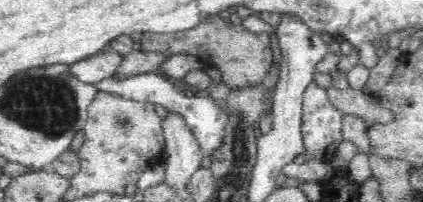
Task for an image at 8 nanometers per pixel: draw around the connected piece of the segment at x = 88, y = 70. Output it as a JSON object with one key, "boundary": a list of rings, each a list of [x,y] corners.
{"boundary":[[[101,51],[70,64],[72,75],[86,83],[98,83],[104,77],[115,75],[125,55],[116,51]]]}

